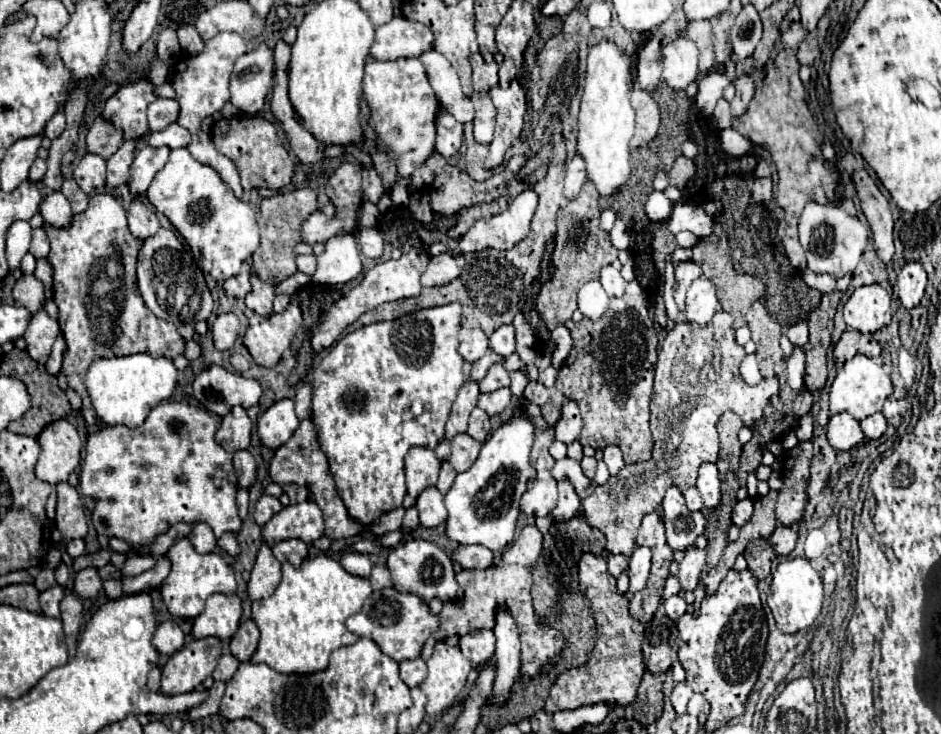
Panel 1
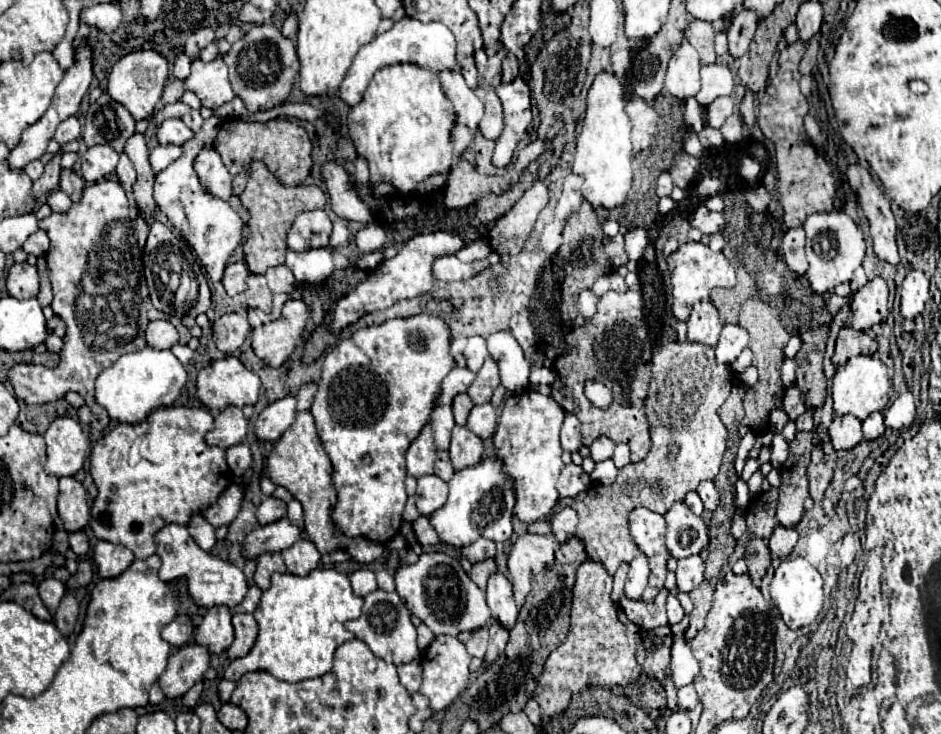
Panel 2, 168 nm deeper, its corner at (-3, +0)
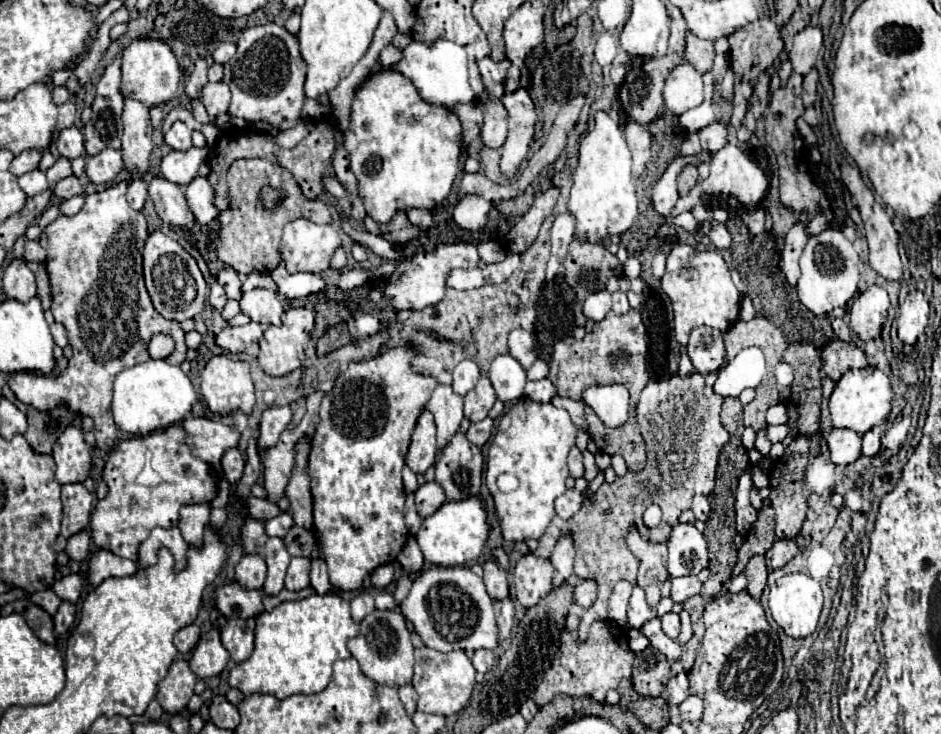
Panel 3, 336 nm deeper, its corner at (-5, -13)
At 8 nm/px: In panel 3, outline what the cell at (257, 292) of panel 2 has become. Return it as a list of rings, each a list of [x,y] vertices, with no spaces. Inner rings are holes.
[[[262,288],[244,292],[244,296],[240,300],[240,308],[254,322],[260,322],[264,326],[270,326],[270,324],[278,326],[280,316],[284,314],[284,306],[282,306],[282,302],[278,302],[276,294],[270,290],[262,290]]]

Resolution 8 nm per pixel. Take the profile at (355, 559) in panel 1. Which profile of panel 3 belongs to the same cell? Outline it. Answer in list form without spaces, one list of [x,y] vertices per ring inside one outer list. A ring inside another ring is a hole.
[[[358,592],[358,594],[352,598],[350,606],[352,606],[352,616],[354,616],[354,620],[360,622],[364,616],[368,616],[368,614],[374,610],[374,596],[372,596],[370,592]]]

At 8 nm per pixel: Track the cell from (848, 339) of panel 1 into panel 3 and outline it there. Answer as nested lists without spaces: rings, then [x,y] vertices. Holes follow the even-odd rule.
[[[842,340],[828,344],[822,350],[822,360],[824,360],[824,372],[834,382],[838,382],[840,376],[850,368],[866,368],[868,366],[868,358],[866,358],[864,350],[860,350],[854,342],[842,342]]]

